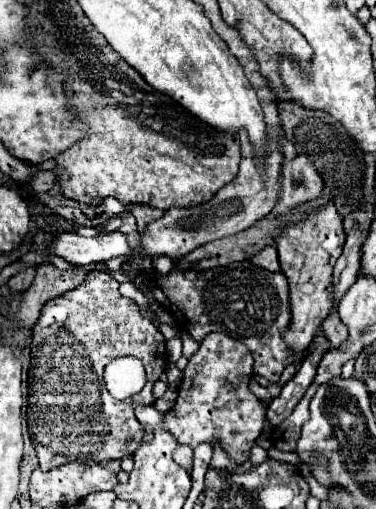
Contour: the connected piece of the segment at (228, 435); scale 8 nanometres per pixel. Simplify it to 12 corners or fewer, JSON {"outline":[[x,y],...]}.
{"outline":[[209,333],[173,409],[177,443],[219,443],[243,465],[263,431],[251,351]]}

